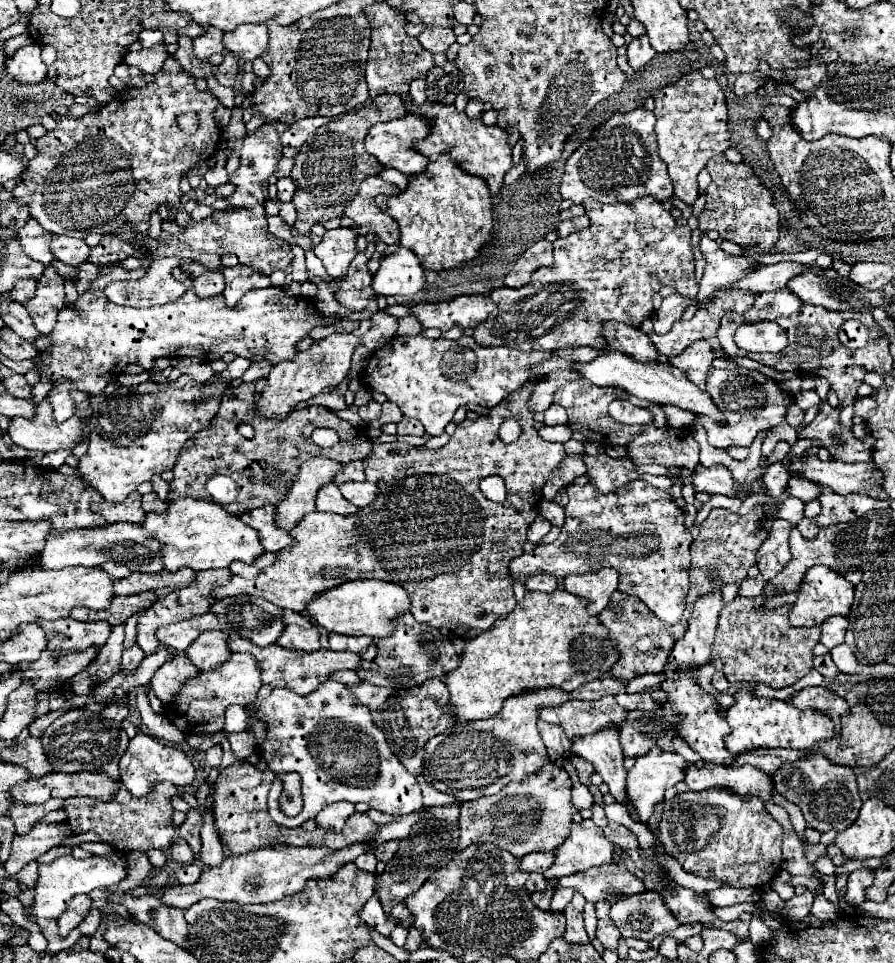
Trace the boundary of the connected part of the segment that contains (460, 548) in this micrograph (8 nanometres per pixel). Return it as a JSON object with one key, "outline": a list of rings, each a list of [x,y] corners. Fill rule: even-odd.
{"outline":[[[468,410],[466,420],[456,426],[448,444],[438,450],[414,448],[404,442],[382,442],[374,444],[372,452],[364,458],[366,480],[378,484],[378,496],[366,508],[360,508],[352,516],[310,512],[296,524],[290,532],[292,546],[284,552],[276,552],[276,562],[252,580],[232,576],[224,588],[216,588],[214,600],[226,596],[256,596],[264,598],[280,608],[302,612],[312,596],[334,588],[336,584],[360,578],[376,578],[400,584],[410,600],[412,614],[418,622],[434,628],[448,628],[454,636],[472,640],[474,636],[488,630],[494,620],[506,616],[516,606],[512,592],[512,576],[508,576],[508,564],[512,558],[524,552],[526,530],[538,514],[538,502],[542,500],[544,480],[558,472],[562,460],[566,458],[564,444],[544,442],[534,430],[534,414],[530,410],[520,410],[522,416],[522,436],[518,442],[506,446],[498,442],[500,424],[512,416],[512,410],[490,410],[488,414],[476,414]],[[498,474],[504,478],[508,488],[508,498],[504,504],[490,502],[482,496],[478,484],[482,478]]]}

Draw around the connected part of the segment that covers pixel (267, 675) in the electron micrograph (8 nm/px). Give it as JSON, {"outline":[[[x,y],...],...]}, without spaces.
{"outline":[[[234,632],[228,636],[228,648],[232,648],[232,652],[248,652],[256,658],[258,668],[262,672],[262,684],[272,686],[272,688],[288,688],[294,690],[296,694],[310,694],[314,692],[326,678],[330,672],[336,670],[358,670],[358,668],[366,668],[372,670],[376,668],[374,662],[366,662],[362,656],[354,654],[354,652],[334,652],[334,650],[316,650],[316,652],[292,652],[286,650],[278,644],[270,644],[266,648],[260,648],[240,636],[236,636]]]}

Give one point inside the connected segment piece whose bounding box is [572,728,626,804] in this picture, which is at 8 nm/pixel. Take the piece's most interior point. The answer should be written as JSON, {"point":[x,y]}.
{"point":[602,749]}

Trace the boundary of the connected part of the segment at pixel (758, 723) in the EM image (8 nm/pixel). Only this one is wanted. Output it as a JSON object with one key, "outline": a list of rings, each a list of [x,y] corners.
{"outline":[[[754,686],[752,688],[740,688],[732,694],[734,704],[726,708],[726,722],[730,724],[732,732],[726,736],[724,744],[732,756],[738,756],[752,748],[796,748],[796,750],[808,750],[820,740],[834,736],[834,722],[824,712],[814,710],[798,710],[788,700],[776,700],[776,698],[756,698]]]}

